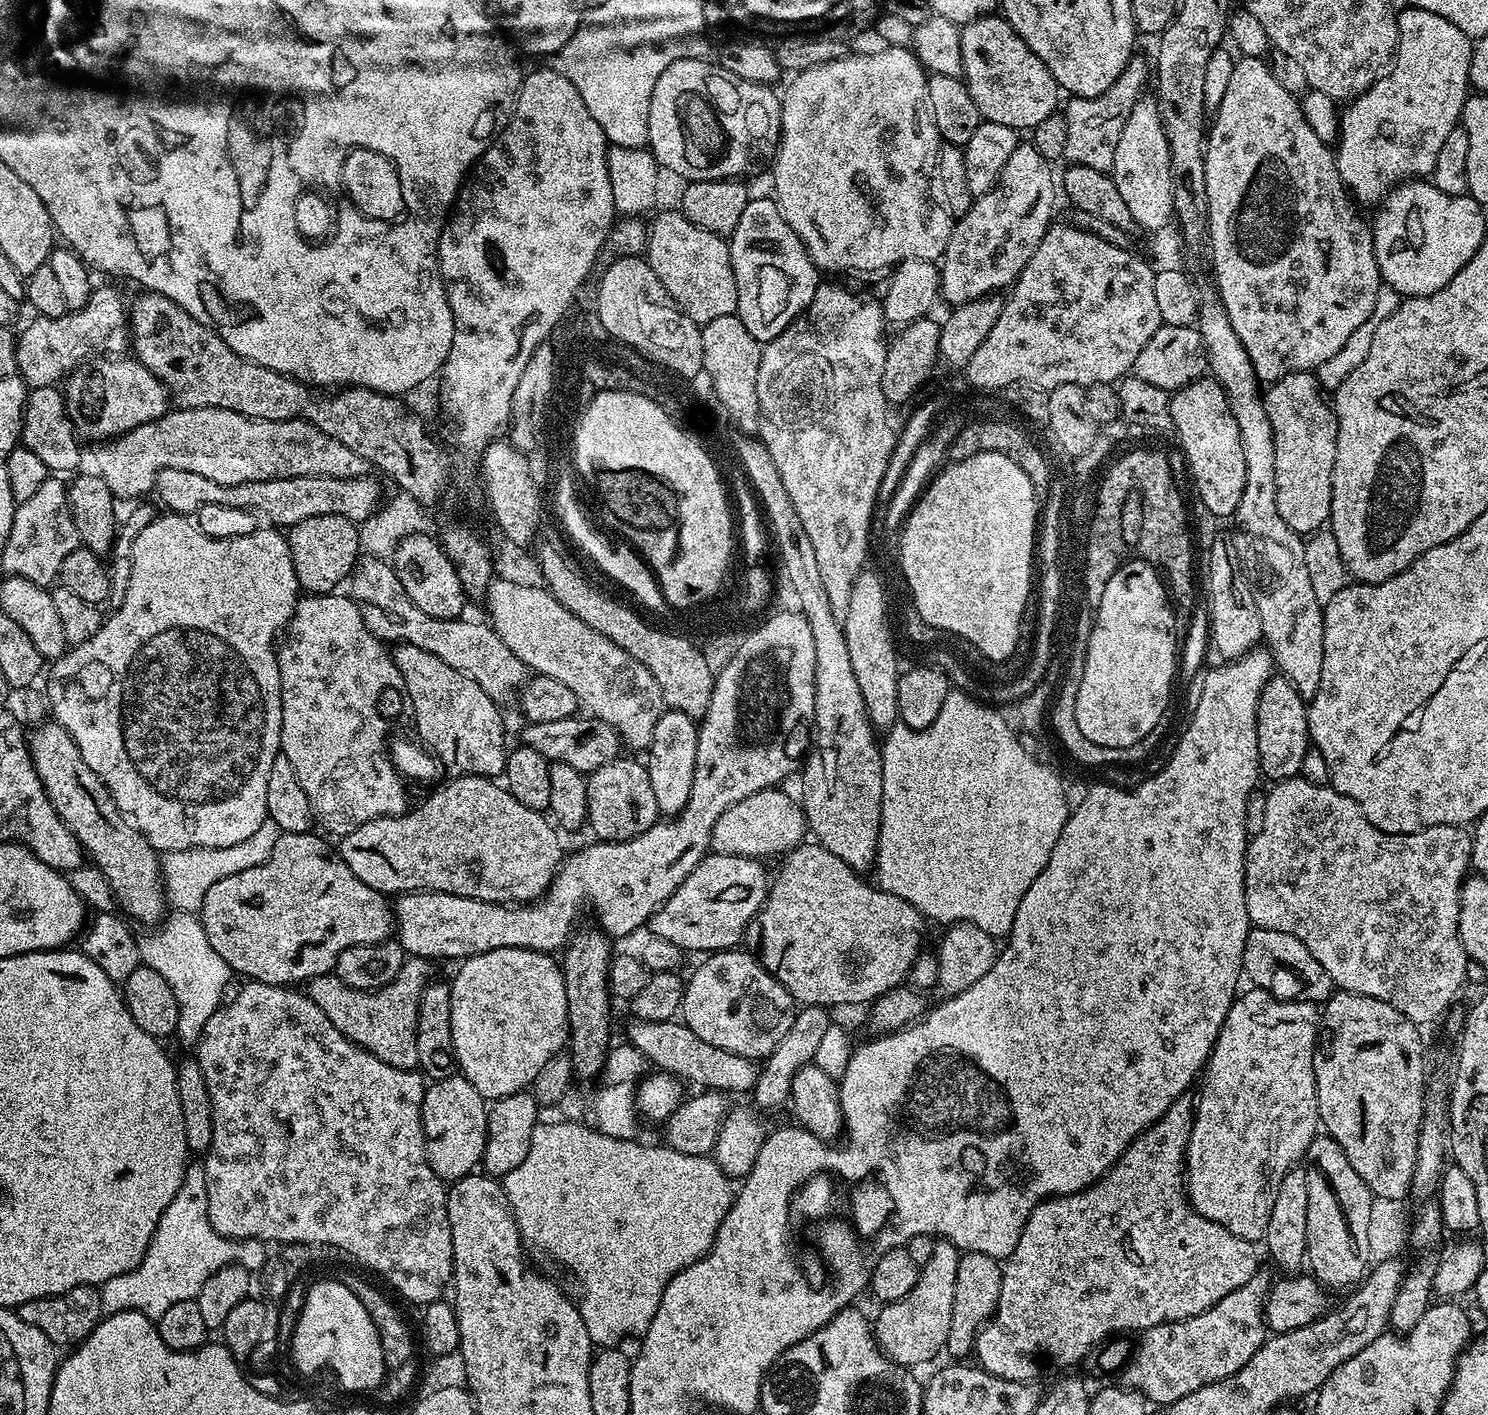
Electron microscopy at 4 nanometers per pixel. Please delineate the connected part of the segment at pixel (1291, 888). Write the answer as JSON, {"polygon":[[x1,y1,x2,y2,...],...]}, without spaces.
{"polygon":[[1295,776,1289,780,1277,780,1271,785,1272,789,1267,789,1266,792,1266,819,1262,830,1258,835,1251,837,1248,843,1247,858,1244,864,1244,893,1246,894,1247,914,1249,921,1257,928,1265,928,1266,930,1278,930,1279,932,1289,932,1294,934,1294,938,1298,938,1302,942,1302,946,1306,946,1306,950,1310,950,1310,954,1314,954,1314,958,1318,958,1318,962,1322,962,1322,970,1326,970,1326,974,1330,974,1333,985,1337,989,1353,992,1354,994,1362,994,1370,998,1378,998,1382,1002,1386,1002,1390,1006,1394,1006,1394,1010,1398,1010,1402,1014,1406,1014,1406,1018,1410,1018,1418,1026,1425,1026,1424,1024,1432,1024,1436,1019,1443,1017,1445,1013,1453,1007,1452,999,1459,994,1460,988,1465,987,1464,979,1466,978,1466,966,1469,958,1466,950,1460,941,1458,934,1458,914,1460,913,1460,887,1463,886,1466,877,1470,872,1470,865,1472,862,1472,837,1467,827,1458,824,1443,824,1442,826,1430,826,1423,828,1417,832,1399,832,1398,834,1390,834,1378,830,1378,826,1374,826,1366,818,1366,814,1362,814,1362,810,1358,806,1358,802,1354,802,1350,798,1346,798,1346,794,1337,792,1331,786,1323,784,1315,784,1314,782,1306,782,1300,776]]}

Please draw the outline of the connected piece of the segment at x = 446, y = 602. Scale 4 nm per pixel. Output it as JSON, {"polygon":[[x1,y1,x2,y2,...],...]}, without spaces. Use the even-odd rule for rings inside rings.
{"polygon":[[414,533,396,545,394,567,398,581,402,582,407,597,423,613,430,614,431,618,459,620,465,615,466,593,452,559,444,553,441,541,434,537,432,534]]}

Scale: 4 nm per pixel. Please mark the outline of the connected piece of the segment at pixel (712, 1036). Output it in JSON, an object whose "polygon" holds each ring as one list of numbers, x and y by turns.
{"polygon":[[721,950,705,955,704,960,687,977,684,985,684,1002,682,1020,698,1038,710,1042,710,1046,722,1046,722,1050,730,1050,734,1054,742,1054,746,1058,763,1061,786,1038,786,1030,790,1030,790,1022,794,1022,798,1011,797,1005,787,990,771,976,760,964,755,955,741,950]]}

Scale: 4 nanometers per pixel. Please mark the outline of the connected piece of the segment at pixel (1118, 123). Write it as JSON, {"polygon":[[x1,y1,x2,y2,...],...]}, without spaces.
{"polygon":[[1133,58,1122,70,1118,82,1110,86,1102,94,1094,98,1071,97,1068,108,1063,109,1066,118,1066,150,1064,160,1069,165,1081,164,1090,170,1108,172,1114,162,1114,149,1118,146,1118,138,1122,138,1122,126,1126,126,1126,118,1130,118,1130,110,1145,95,1144,87,1150,84,1150,64,1140,58]]}

